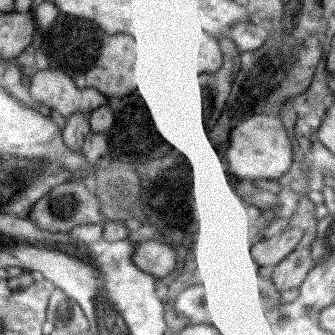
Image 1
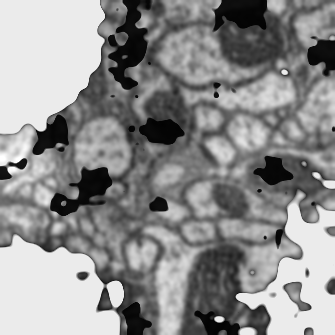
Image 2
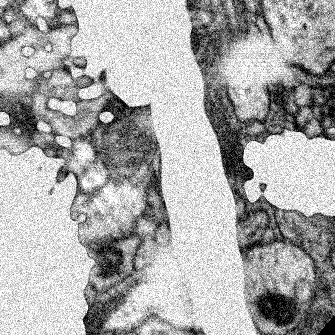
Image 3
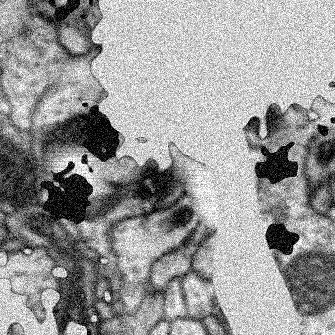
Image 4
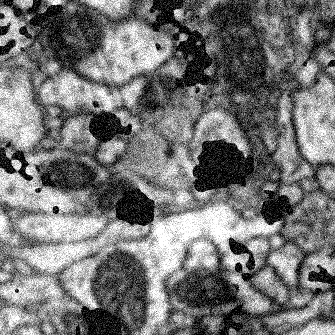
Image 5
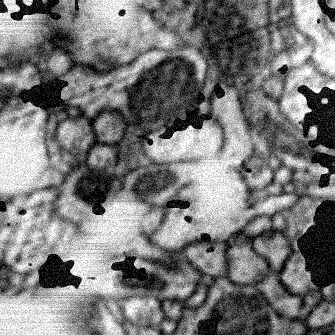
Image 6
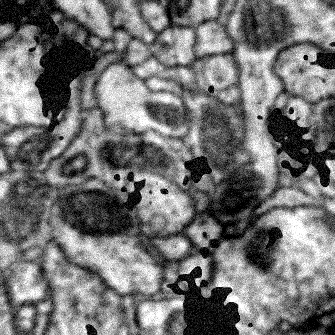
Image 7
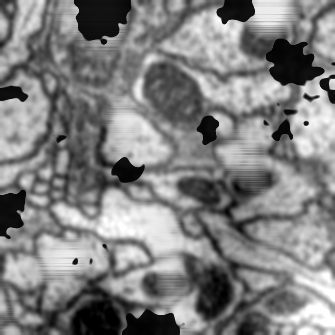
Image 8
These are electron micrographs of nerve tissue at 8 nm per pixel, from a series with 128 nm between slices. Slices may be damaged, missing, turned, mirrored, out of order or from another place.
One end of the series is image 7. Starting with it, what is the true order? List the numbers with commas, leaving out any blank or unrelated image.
7, 4, 6, 8, 5, 2, 1, 3

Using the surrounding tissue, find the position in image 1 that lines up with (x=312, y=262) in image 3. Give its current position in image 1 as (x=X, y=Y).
(x=169, y=334)

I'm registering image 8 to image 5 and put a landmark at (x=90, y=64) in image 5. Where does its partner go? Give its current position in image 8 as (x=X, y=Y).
(x=244, y=64)

